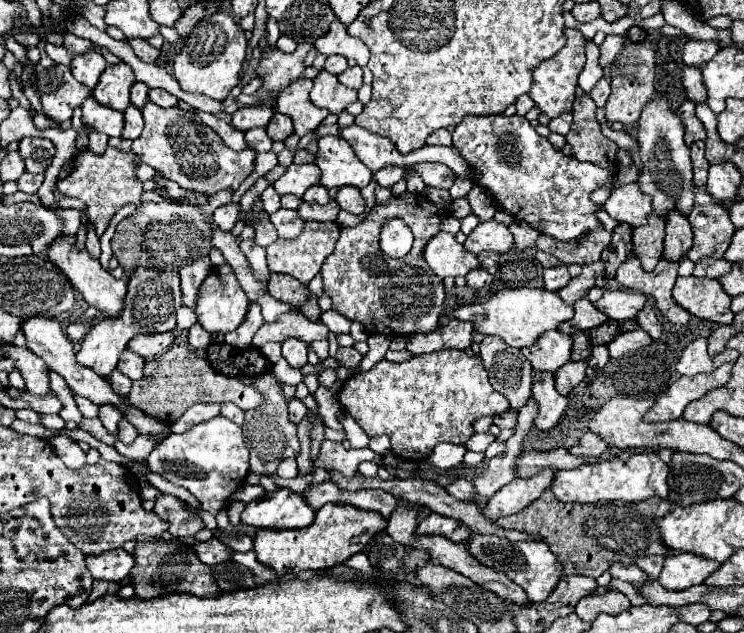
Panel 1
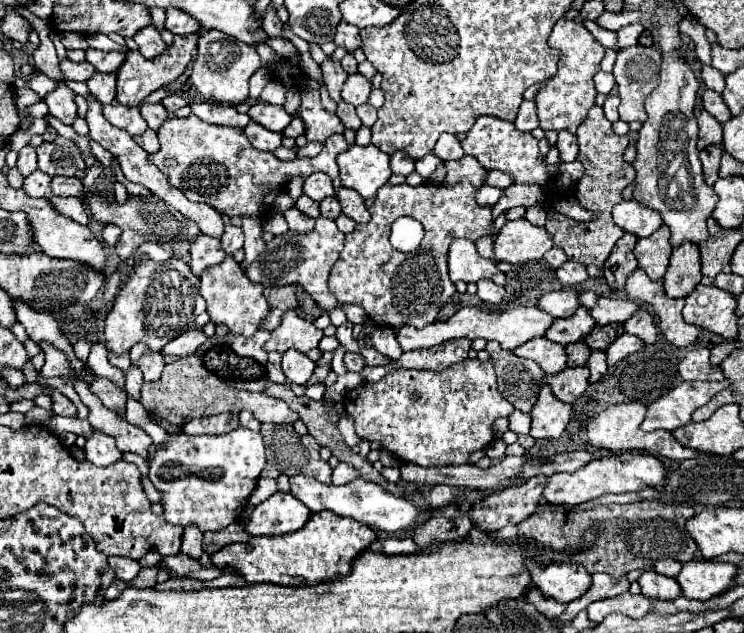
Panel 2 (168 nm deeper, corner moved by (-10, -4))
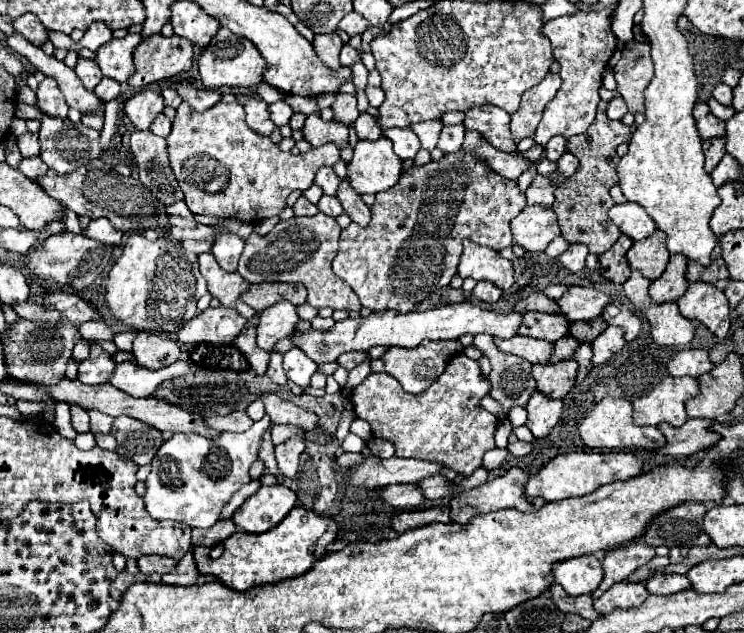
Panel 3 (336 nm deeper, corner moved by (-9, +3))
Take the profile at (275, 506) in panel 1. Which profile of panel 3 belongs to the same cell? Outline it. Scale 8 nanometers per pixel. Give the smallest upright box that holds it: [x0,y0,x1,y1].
[233,486,297,534]

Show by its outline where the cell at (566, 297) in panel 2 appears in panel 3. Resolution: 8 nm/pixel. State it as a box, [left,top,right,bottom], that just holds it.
[513,292,557,314]

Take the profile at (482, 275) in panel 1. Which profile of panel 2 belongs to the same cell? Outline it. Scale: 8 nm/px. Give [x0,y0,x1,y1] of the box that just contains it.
[476,279,504,303]

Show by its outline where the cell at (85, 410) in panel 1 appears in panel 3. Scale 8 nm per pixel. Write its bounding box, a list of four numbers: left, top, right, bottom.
[111,416,163,466]

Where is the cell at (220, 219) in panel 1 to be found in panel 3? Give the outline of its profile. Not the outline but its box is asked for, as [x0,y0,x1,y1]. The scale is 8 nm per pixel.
[211,234,243,272]

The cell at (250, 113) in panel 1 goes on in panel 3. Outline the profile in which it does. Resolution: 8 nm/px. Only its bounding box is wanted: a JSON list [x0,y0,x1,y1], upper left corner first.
[269,100,293,126]

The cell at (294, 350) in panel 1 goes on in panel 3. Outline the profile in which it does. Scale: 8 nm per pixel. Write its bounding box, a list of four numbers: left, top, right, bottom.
[283,348,317,388]

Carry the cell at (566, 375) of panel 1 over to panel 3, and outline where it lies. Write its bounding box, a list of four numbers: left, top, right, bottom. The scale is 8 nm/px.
[531,358,577,398]

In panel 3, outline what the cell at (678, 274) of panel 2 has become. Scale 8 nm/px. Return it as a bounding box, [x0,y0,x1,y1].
[649,256,689,304]

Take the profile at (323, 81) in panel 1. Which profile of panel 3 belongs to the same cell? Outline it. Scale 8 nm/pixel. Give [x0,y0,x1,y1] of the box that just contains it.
[313,32,343,70]

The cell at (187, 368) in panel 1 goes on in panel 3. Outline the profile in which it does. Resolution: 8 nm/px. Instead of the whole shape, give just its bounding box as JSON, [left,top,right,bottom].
[261,394,317,432]

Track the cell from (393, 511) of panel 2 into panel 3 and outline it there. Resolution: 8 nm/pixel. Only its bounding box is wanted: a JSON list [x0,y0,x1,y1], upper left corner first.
[275,436,305,480]

